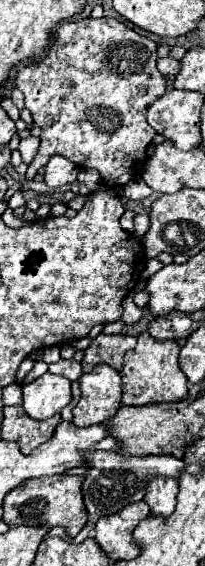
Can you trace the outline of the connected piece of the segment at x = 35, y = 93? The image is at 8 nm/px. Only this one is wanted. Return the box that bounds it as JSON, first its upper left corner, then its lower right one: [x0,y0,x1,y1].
[17,18,167,188]

